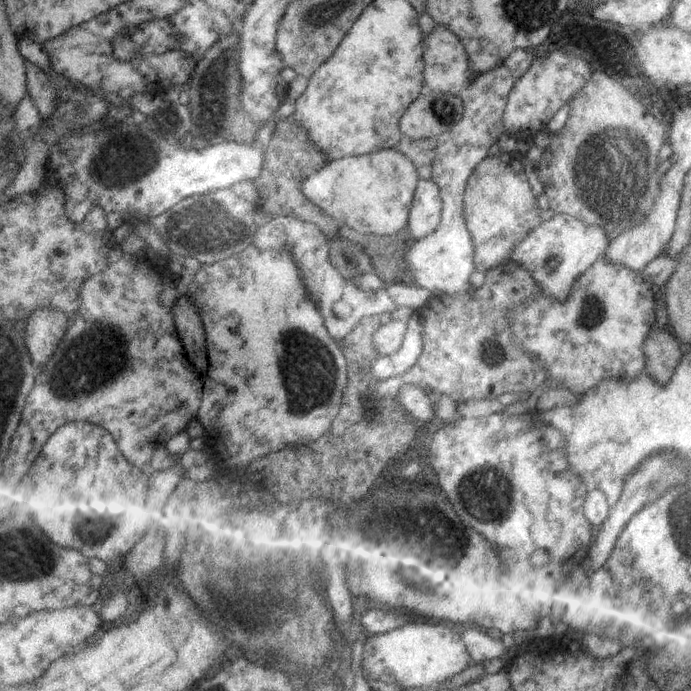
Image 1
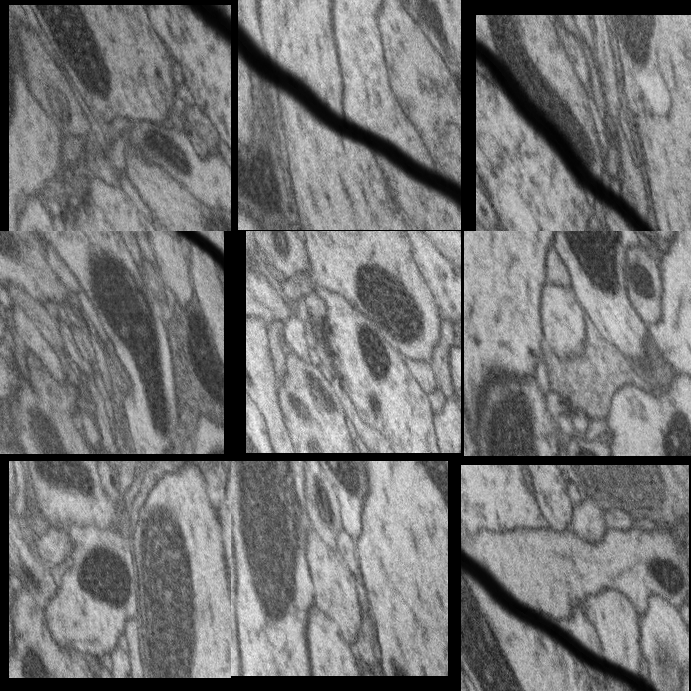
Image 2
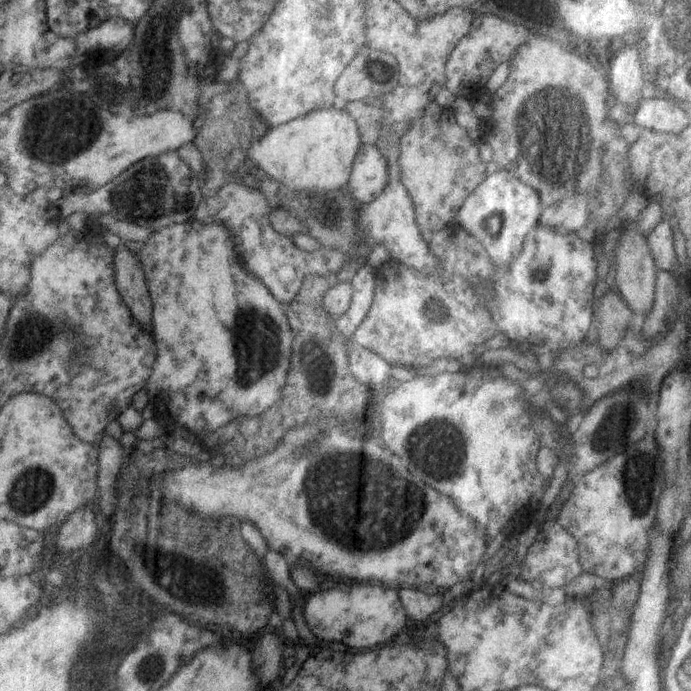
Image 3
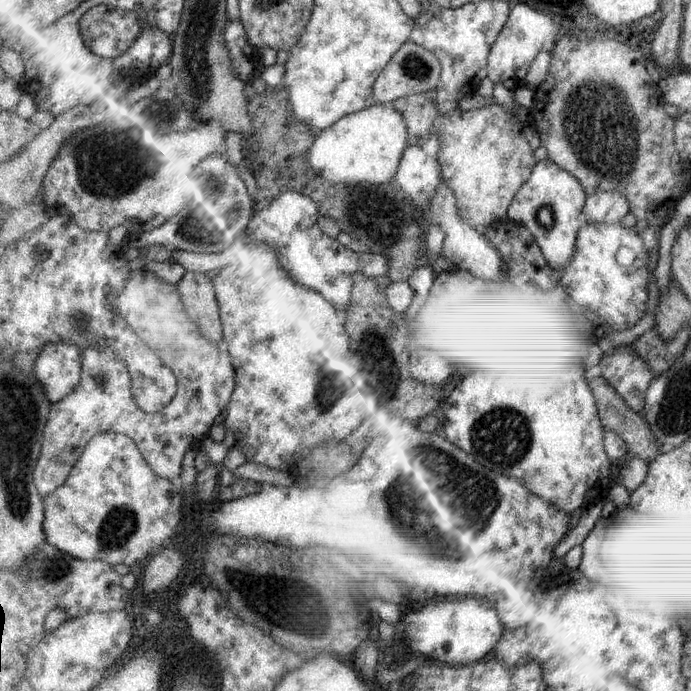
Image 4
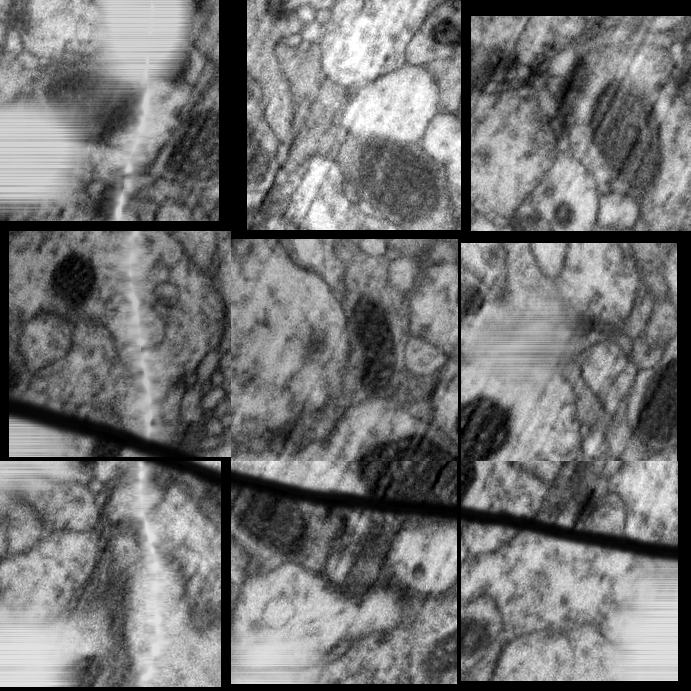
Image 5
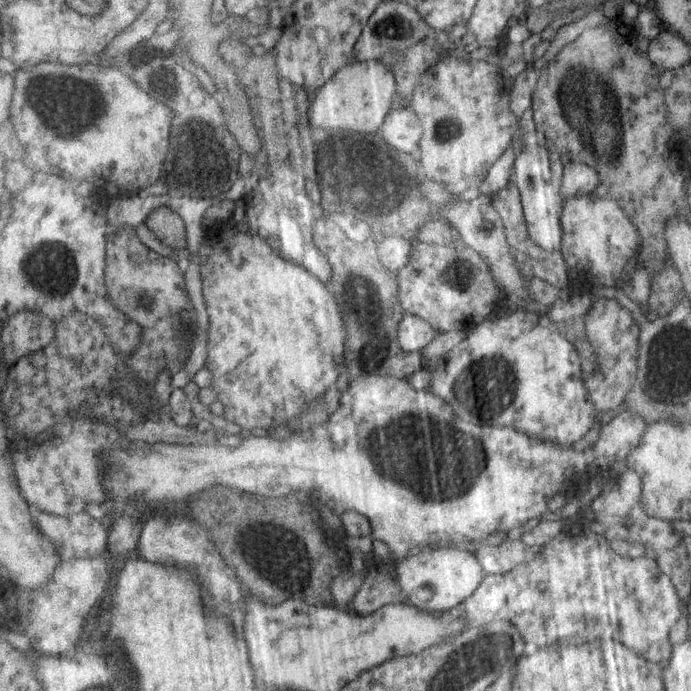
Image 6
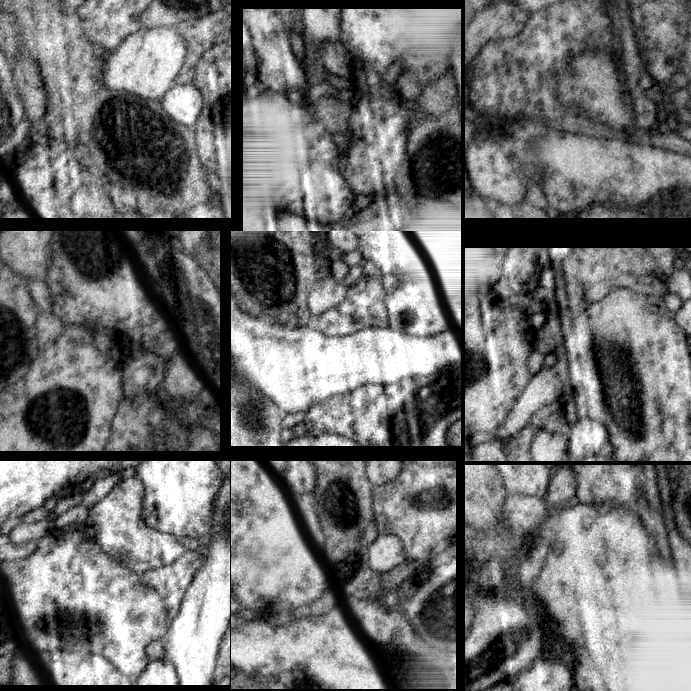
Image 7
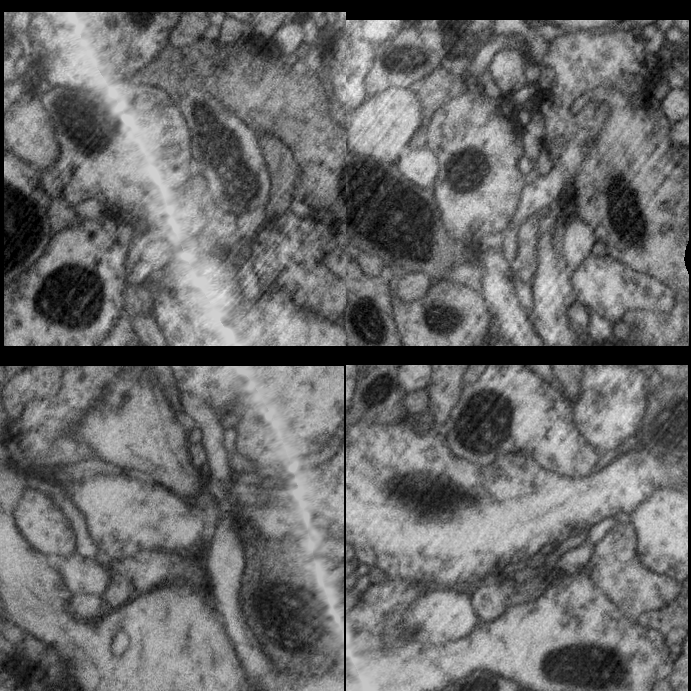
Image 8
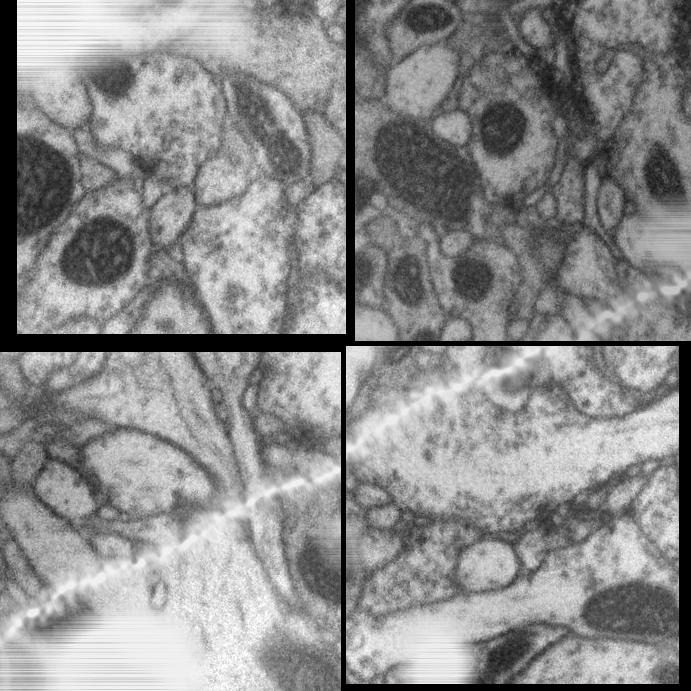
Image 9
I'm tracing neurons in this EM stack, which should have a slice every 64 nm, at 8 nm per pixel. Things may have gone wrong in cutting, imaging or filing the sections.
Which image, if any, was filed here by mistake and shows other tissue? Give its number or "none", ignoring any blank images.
2

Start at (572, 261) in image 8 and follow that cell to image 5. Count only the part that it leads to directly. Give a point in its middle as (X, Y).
(616, 211)

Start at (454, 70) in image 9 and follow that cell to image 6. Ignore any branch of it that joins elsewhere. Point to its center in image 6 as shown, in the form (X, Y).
(359, 98)

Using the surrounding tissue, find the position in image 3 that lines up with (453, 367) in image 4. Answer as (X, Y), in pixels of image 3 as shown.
(394, 371)

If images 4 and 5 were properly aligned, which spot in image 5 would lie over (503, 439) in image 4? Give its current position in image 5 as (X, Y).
(479, 437)

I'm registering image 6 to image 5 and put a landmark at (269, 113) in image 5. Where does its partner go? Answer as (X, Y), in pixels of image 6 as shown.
(223, 117)

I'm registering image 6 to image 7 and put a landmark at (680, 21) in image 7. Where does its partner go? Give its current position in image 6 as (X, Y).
(205, 317)

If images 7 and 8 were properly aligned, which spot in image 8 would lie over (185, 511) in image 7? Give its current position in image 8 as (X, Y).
(674, 552)

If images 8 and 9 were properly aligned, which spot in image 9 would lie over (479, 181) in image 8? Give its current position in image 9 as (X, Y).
(510, 139)

